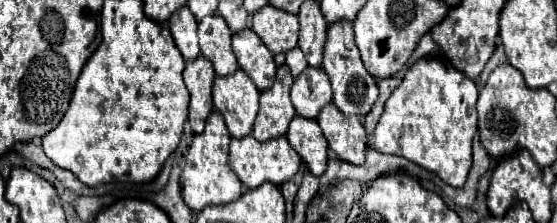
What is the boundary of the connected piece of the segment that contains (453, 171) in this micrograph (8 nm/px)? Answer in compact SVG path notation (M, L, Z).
M420 58L408 68L400 86L386 100L384 114L374 130L372 146L386 154L404 156L410 162L430 172L436 172L450 186L456 186L456 188L464 186L470 172L470 164L472 164L472 138L476 134L476 124L478 124L476 100L478 100L478 88L474 80L458 72L448 60Z

